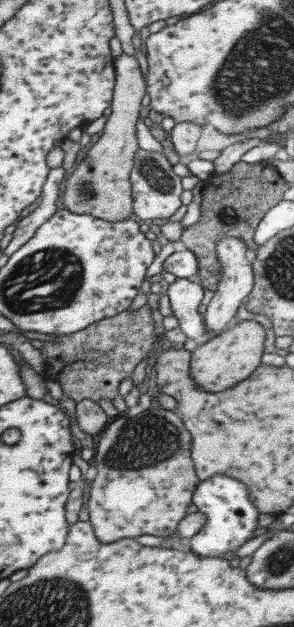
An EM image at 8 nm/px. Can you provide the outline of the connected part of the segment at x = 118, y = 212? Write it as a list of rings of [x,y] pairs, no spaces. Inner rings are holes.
[[[125,53],[113,62],[114,85],[109,105],[111,113],[106,117],[101,136],[87,150],[85,157],[65,181],[61,194],[65,209],[73,214],[88,214],[100,217],[107,222],[128,219],[132,213],[131,187],[128,179],[135,150],[139,150],[135,137],[135,124],[141,110],[141,98],[144,91],[144,68],[140,59]]]

